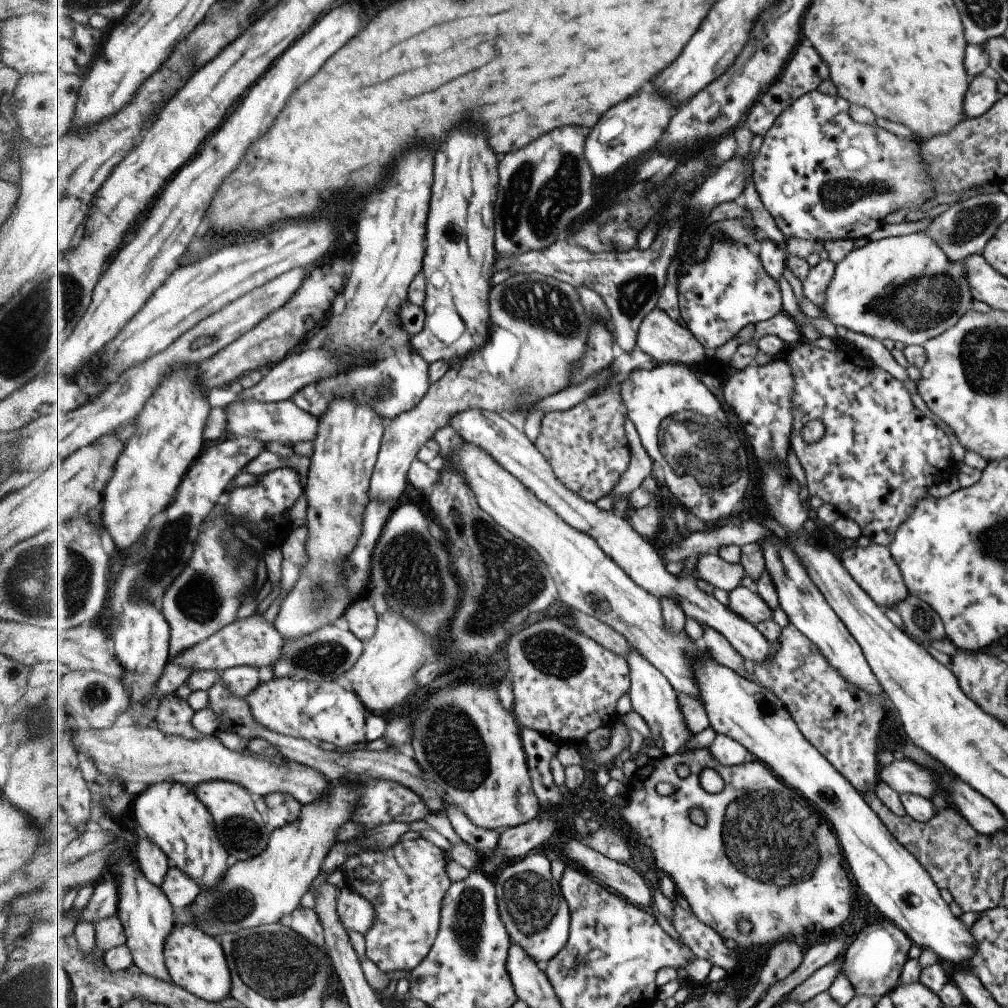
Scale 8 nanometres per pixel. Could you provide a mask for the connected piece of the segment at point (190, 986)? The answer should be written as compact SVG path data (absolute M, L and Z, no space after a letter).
M177 924L166 944L166 964L172 982L207 1002L221 1002L234 990L234 980L226 958L226 950L217 937L195 928Z

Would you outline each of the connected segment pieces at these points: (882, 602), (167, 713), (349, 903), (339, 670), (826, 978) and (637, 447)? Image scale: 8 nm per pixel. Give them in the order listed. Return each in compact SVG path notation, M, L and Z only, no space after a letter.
M869 544L869 546L865 548L861 548L858 545L853 545L843 550L839 560L846 568L847 573L858 582L875 604L883 608L883 610L887 607L894 609L895 604L898 604L901 600L905 600L905 596L908 596L905 584L903 584L901 580L901 574L899 574L897 564L895 564L893 558L890 556L887 547Z
M169 694L161 700L159 712L155 725L166 734L172 736L183 736L188 740L198 740L204 735L193 726L193 716L195 710L189 706L187 699L177 698L175 694Z
M344 887L340 890L337 910L347 931L359 932L364 936L375 924L375 906L353 888Z
M329 624L318 632L303 636L299 640L285 640L281 658L272 667L274 678L291 677L295 680L311 680L314 682L334 681L349 673L357 660L364 652L364 642L361 641L350 630L341 630L337 626Z
M842 955L832 962L826 963L822 968L815 970L815 974L811 978L803 982L801 986L797 986L797 989L786 995L784 1000L799 1000L806 1004L809 1000L815 998L817 994L827 991L834 978L838 974L843 974L841 970L843 970Z
M627 419L625 427L633 460L631 460L631 466L627 468L627 472L625 472L624 476L621 476L619 484L615 486L615 492L611 492L612 496L629 497L629 494L633 494L645 482L645 478L648 476L652 477L652 473L656 468L651 456L645 450L645 446L641 444L639 432L637 432L630 419Z

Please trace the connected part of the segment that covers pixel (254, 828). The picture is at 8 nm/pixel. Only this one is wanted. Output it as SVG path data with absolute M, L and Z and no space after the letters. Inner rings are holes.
M221 780L199 784L194 792L214 814L218 838L230 854L232 862L252 860L267 850L273 830L268 823L265 824L263 816L255 808L256 796L254 794L242 785Z

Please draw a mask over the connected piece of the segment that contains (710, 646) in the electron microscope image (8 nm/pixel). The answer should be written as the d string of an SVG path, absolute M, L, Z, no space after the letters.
M701 624L701 626L705 630L702 643L709 650L710 655L716 662L731 668L745 679L757 681L757 676L752 673L753 670L747 664L745 658L737 652L721 632L717 632L715 628L711 628L707 624Z

